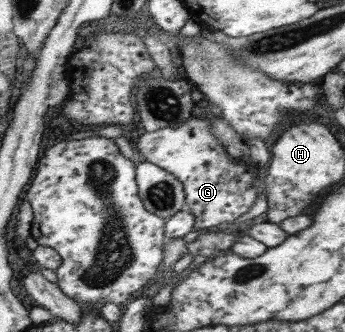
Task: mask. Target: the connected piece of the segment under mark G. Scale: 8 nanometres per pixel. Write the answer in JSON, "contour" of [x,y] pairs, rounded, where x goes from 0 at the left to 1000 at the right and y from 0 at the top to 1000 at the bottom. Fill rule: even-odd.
{"contour":[[[577,298],[571,304],[586,328],[586,346],[565,352],[557,346],[539,370],[516,380],[493,380],[441,401],[420,398],[406,407],[397,428],[397,449],[406,455],[406,476],[429,482],[510,527],[519,545],[533,557],[539,578],[539,630],[551,633],[565,654],[565,690],[603,690],[623,684],[638,672],[678,672],[693,654],[701,654],[751,596],[762,566],[762,548],[748,536],[754,503],[733,491],[728,479],[684,479],[655,461],[643,431],[609,398],[606,358],[620,355],[591,310]]]}

